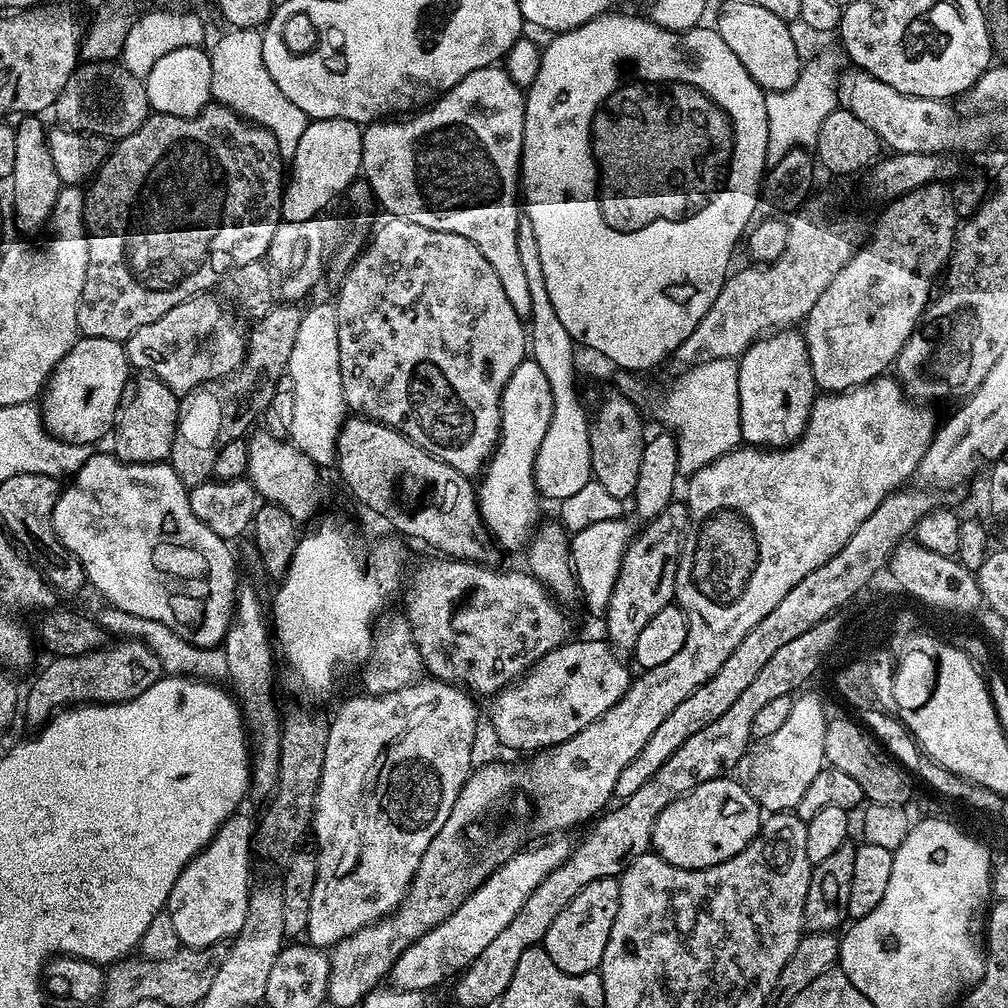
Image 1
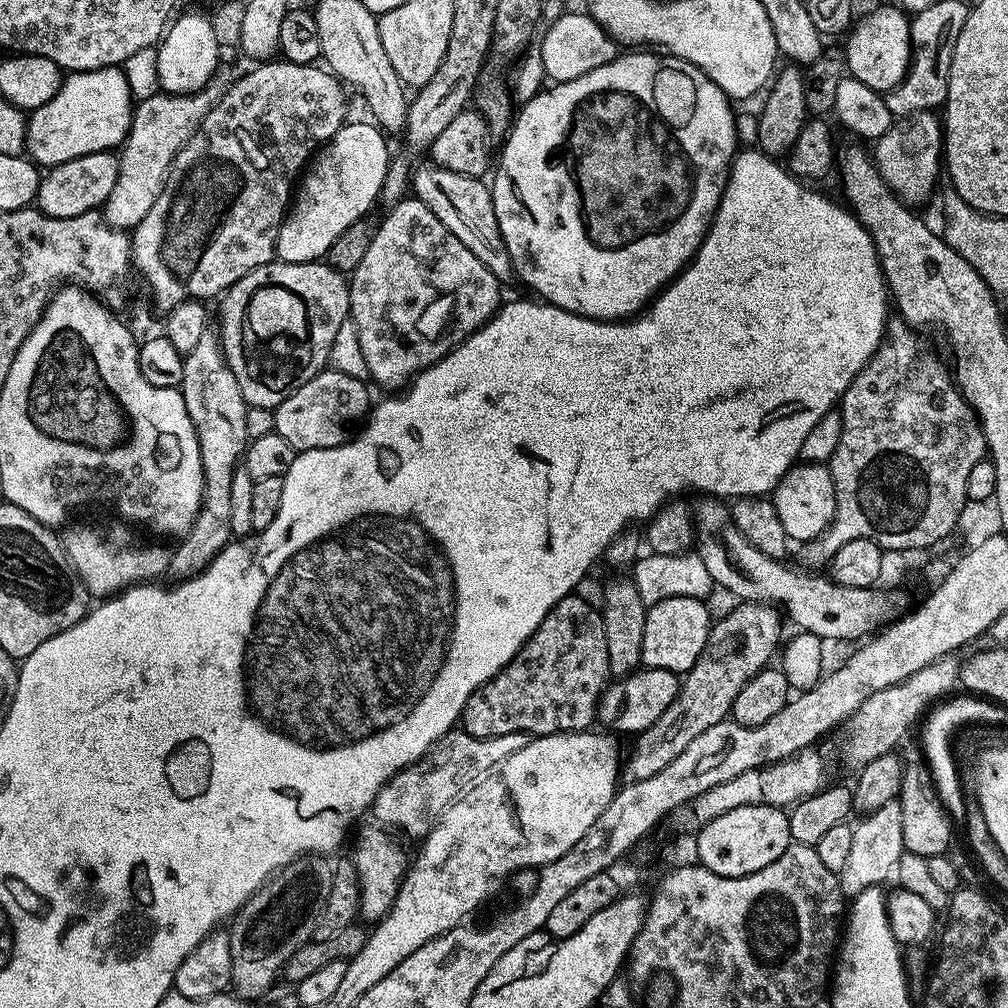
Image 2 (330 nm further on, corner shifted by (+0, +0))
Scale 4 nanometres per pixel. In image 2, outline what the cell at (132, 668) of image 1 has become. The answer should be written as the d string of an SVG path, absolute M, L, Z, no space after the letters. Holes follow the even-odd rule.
M209 330L195 343L195 347L184 358L184 379L182 391L186 402L186 414L194 422L198 434L198 450L202 456L204 489L194 526L188 535L174 548L168 563L168 572L176 578L187 578L204 571L208 563L233 539L230 526L230 486L238 461L248 446L248 412L250 406L242 398L242 390L234 378L234 372L224 357L220 338L215 331Z

